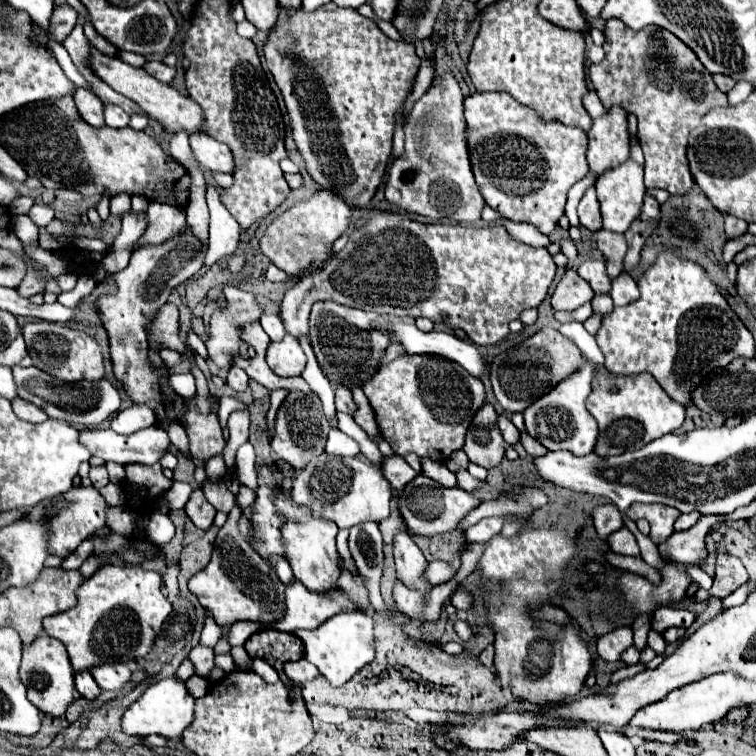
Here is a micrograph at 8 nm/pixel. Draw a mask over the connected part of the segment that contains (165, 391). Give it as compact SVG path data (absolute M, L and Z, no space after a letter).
M185 225L185 229L159 245L141 245L139 249L135 249L129 265L121 273L117 273L117 295L103 295L97 301L97 309L111 343L115 377L123 383L133 403L145 403L155 411L157 425L163 429L167 429L171 421L181 419L183 397L169 389L165 371L157 373L149 365L145 321L149 321L149 313L153 313L157 305L163 305L169 299L171 291L179 283L189 281L201 271L205 253L207 247L203 245L203 241L193 235L189 225Z

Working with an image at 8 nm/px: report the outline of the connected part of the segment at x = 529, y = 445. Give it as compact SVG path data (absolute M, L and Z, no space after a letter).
M525 430L520 434L520 442L532 458L545 455L549 450L533 439Z

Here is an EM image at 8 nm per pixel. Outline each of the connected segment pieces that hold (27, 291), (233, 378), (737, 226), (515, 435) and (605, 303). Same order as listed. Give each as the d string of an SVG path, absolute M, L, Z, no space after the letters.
M29 267L27 277L25 277L23 283L17 287L17 293L19 293L21 297L31 297L31 295L37 295L37 293L43 293L43 291L45 291L43 279Z
M233 365L231 369L229 369L229 377L227 377L227 385L233 389L233 391L245 391L245 387L247 387L247 383L249 383L249 377L247 377L247 373L241 369L241 367L237 367L237 365Z
M725 215L725 233L727 237L737 237L747 231L747 223L743 219L737 219L733 215Z
M499 415L499 427L501 427L501 435L503 435L503 439L505 439L509 445L519 443L519 431L517 431L517 427L515 427L507 417Z
M595 295L591 299L591 305L593 305L593 313L599 313L599 315L605 315L609 313L609 309L613 309L613 301L609 295Z

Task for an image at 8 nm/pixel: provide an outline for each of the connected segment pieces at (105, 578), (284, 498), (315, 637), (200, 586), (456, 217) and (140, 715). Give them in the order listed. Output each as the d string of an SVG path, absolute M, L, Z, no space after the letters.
M105 565L105 569L99 569L93 577L85 579L81 589L77 591L77 607L59 615L45 617L43 631L65 643L75 671L85 671L89 669L89 665L97 665L101 661L135 661L149 653L153 639L157 637L163 621L171 613L171 603L161 593L161 585L163 581L157 571L147 571L139 565Z
M279 489L273 493L273 503L277 507L277 513L285 519L281 527L281 543L285 547L285 557L289 559L289 565L293 569L293 575L307 585L307 589L313 591L325 591L337 587L337 549L335 549L335 535L337 525L329 519L317 517L313 509L307 505L299 505L293 501L291 493L285 489Z
M339 613L337 617L325 621L325 625L295 635L305 645L305 659L311 661L333 687L341 687L375 659L373 629L375 629L375 621L367 613L343 613L343 615Z
M229 517L219 529L213 557L205 569L189 579L189 591L199 599L217 625L231 625L237 621L273 623L283 617L285 585L279 581L273 567L239 535L237 519Z
M447 71L437 85L431 85L425 95L413 105L405 123L405 151L401 157L391 159L387 171L385 197L405 211L427 215L435 221L479 221L485 205L469 163L465 145L465 119L463 119L463 93L459 81Z
M177 675L165 677L161 681L155 681L147 687L147 691L125 711L123 715L123 731L129 735L163 735L163 737L181 737L181 733L193 723L195 719L195 697L189 695L189 689L185 681L181 681Z

